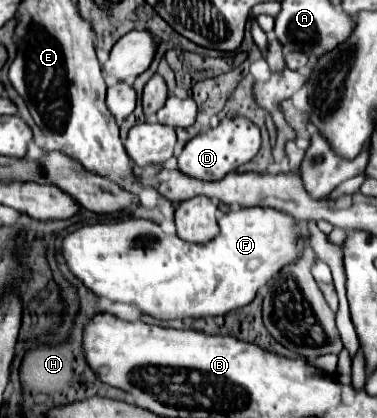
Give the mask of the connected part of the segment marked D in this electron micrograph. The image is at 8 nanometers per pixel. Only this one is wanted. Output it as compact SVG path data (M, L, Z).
M224 118L216 128L210 128L206 134L192 138L182 154L178 156L178 170L196 180L222 180L226 174L236 172L238 166L252 160L260 150L260 130L246 118Z

